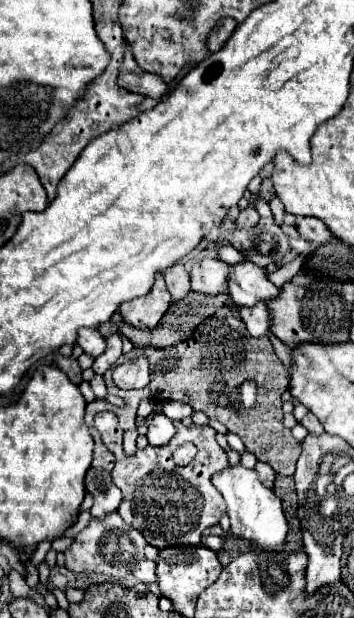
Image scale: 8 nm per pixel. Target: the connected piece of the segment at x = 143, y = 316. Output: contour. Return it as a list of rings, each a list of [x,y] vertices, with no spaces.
[[[158,274],[150,294],[124,302],[120,306],[120,314],[126,324],[140,328],[140,330],[152,330],[158,326],[158,322],[164,316],[164,312],[168,310],[170,302],[172,302],[172,298],[166,288],[166,282],[164,282],[162,274]]]

